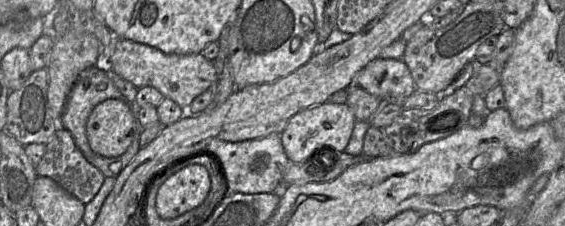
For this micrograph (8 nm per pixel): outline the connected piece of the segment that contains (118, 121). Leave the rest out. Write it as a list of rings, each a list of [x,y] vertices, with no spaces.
[[[106,99],[91,112],[86,134],[92,151],[107,158],[126,152],[141,127],[129,103],[121,99]]]

